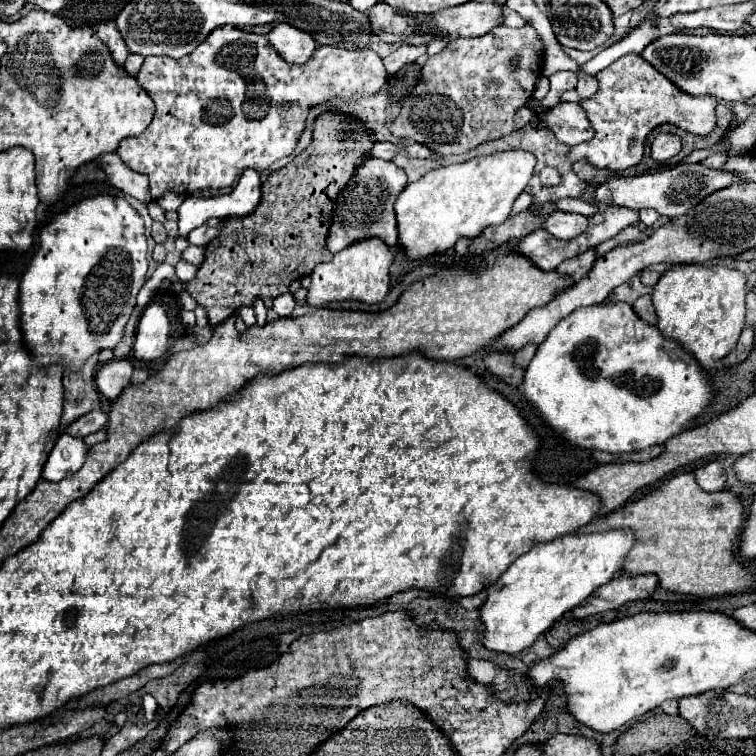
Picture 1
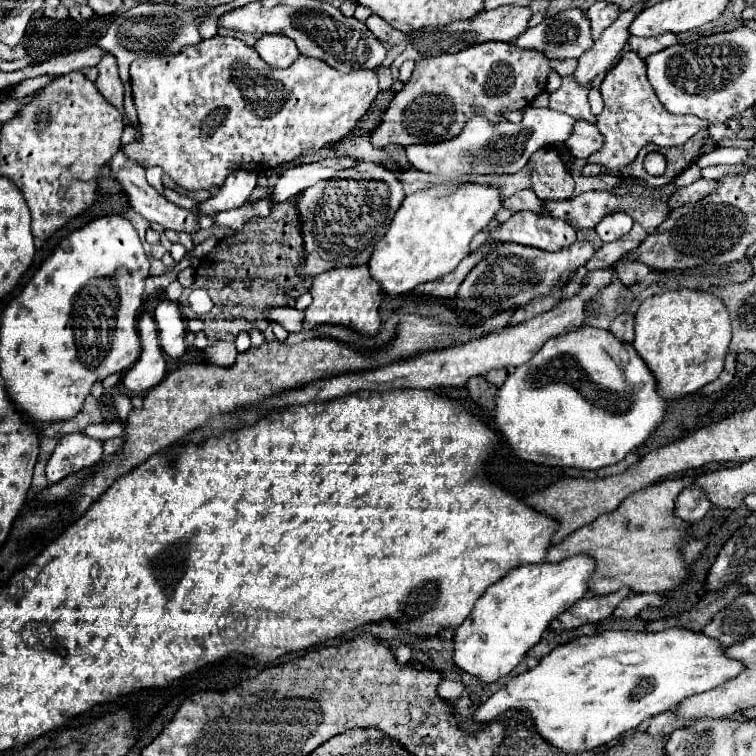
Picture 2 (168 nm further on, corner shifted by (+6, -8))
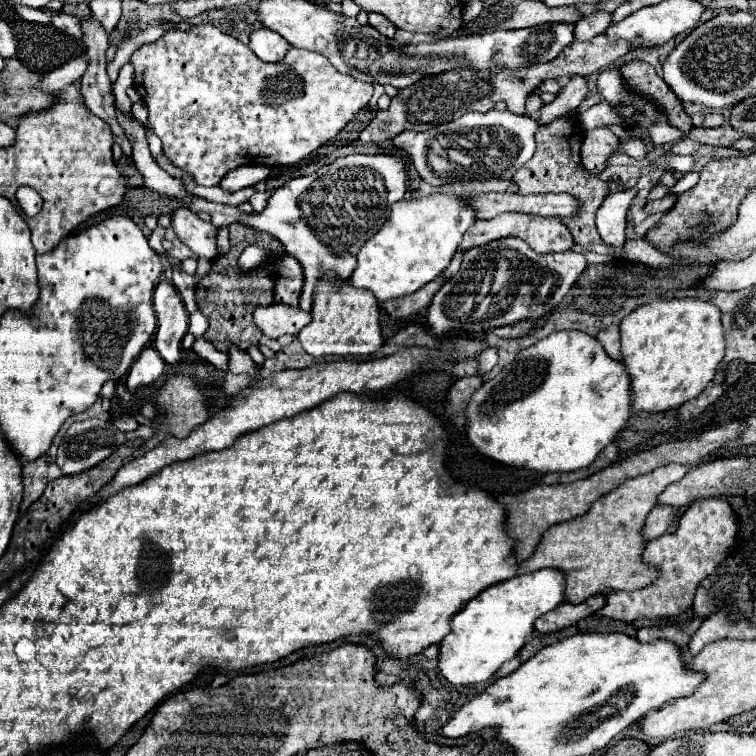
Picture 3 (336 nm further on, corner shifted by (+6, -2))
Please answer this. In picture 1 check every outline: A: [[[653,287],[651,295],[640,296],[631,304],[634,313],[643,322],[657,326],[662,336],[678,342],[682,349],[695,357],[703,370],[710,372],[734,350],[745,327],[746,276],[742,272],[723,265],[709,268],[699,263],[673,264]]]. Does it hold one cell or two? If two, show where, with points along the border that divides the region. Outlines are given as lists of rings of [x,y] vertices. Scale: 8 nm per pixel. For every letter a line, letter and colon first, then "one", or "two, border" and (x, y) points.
A: two, border (651, 295), (654, 310), (656, 324)

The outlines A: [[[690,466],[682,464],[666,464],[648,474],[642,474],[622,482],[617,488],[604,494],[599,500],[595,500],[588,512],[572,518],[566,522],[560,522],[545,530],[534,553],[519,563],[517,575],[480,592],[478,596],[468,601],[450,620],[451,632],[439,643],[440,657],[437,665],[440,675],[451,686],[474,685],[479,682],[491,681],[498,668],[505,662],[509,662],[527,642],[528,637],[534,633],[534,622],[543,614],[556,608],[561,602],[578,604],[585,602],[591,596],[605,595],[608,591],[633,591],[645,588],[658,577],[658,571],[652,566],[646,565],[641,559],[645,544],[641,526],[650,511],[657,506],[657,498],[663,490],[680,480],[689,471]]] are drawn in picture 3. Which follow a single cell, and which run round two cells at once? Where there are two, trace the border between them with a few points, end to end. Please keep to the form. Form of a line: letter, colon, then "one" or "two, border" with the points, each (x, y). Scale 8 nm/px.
A: two, border (517, 575), (536, 571), (543, 567), (557, 569), (564, 579), (562, 589), (563, 600)

